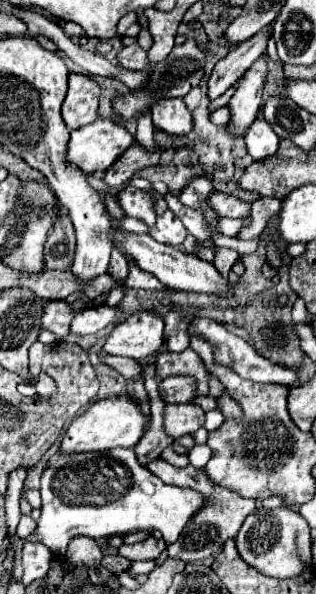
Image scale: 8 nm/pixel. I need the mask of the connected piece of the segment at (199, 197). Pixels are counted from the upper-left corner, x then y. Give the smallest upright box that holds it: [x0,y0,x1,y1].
[179,177,258,255]

